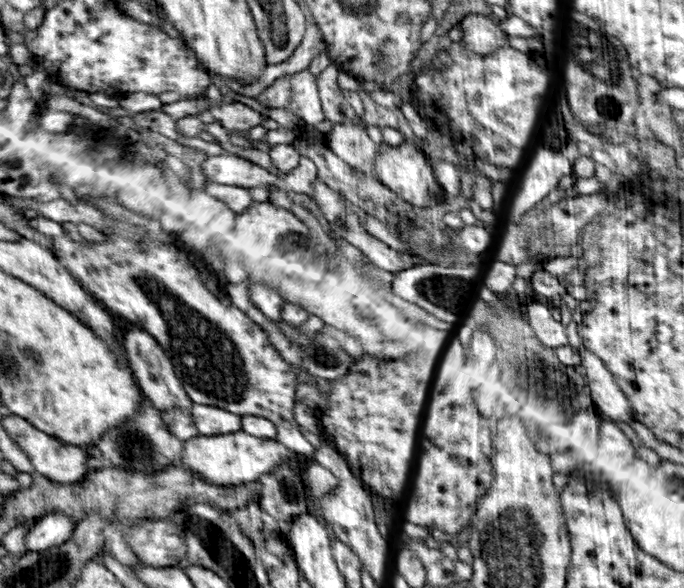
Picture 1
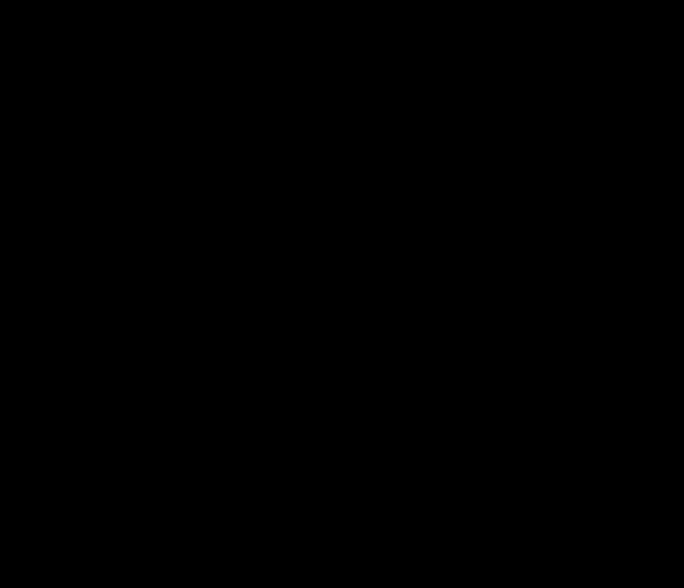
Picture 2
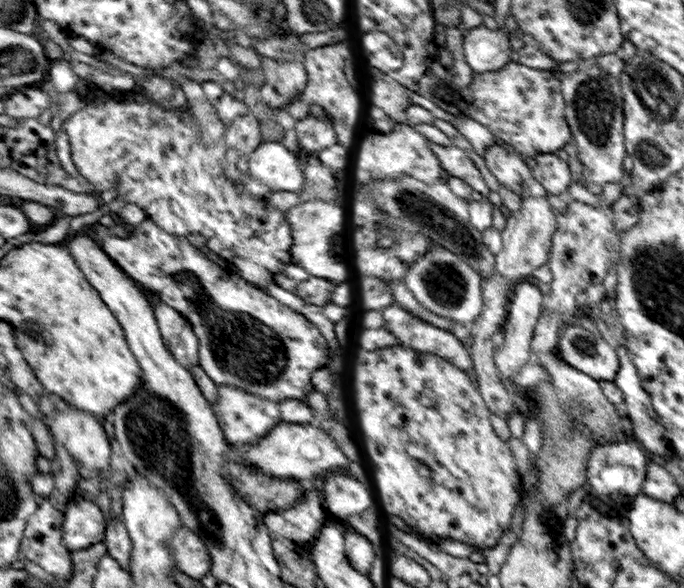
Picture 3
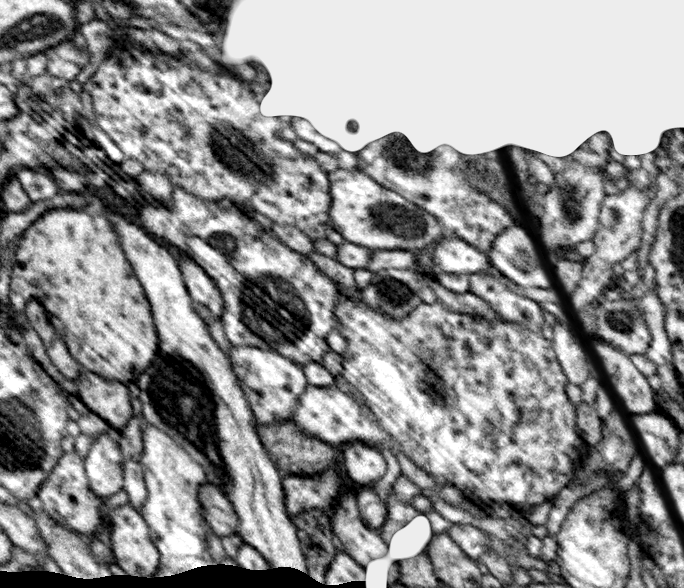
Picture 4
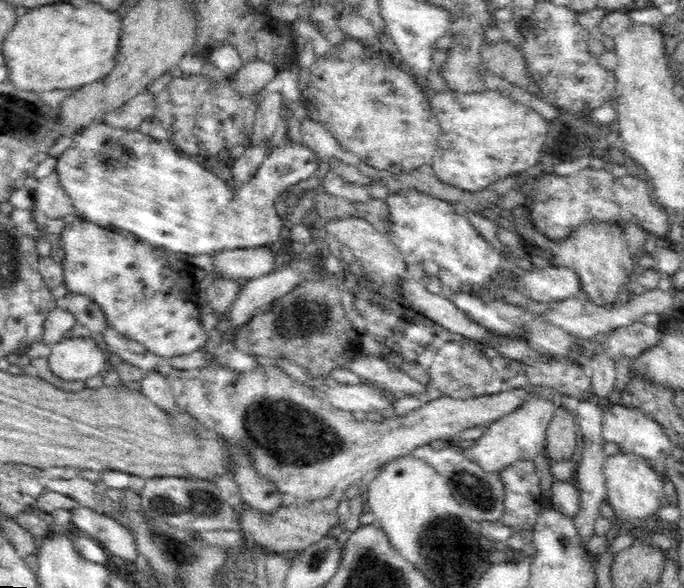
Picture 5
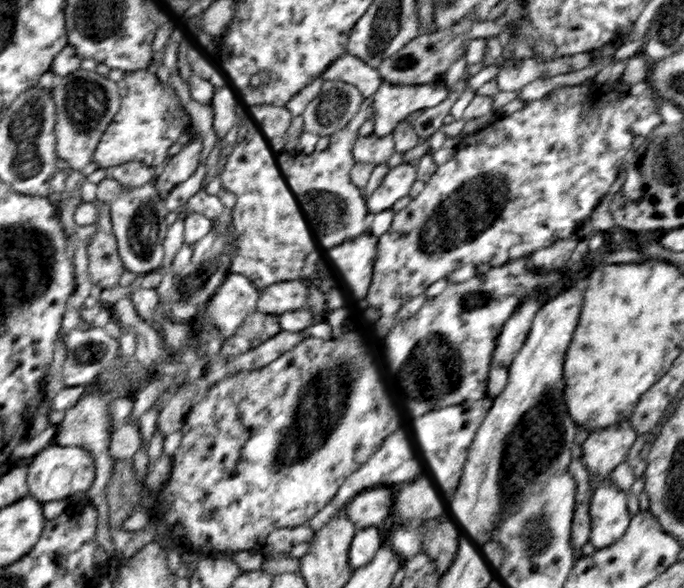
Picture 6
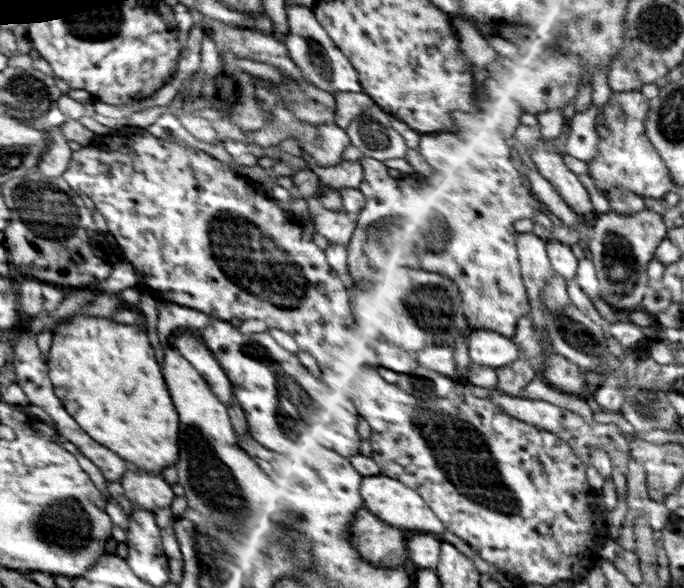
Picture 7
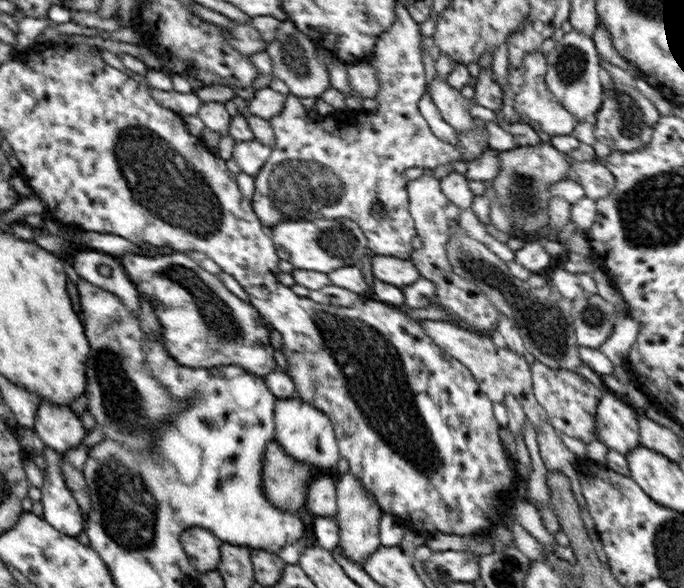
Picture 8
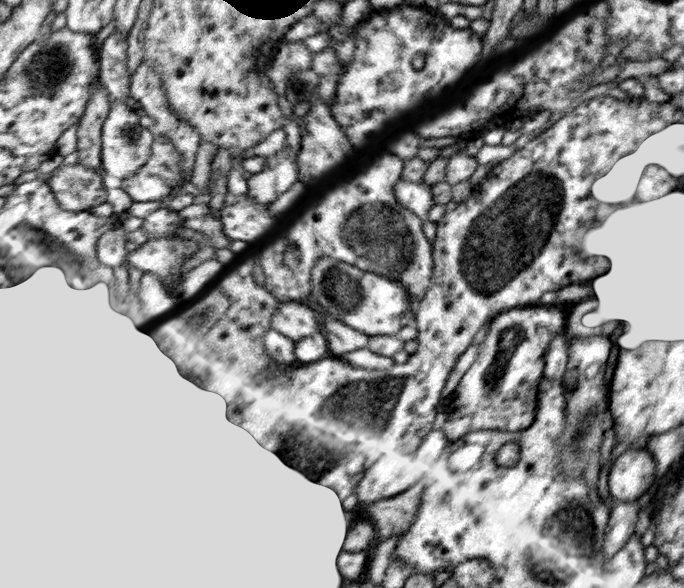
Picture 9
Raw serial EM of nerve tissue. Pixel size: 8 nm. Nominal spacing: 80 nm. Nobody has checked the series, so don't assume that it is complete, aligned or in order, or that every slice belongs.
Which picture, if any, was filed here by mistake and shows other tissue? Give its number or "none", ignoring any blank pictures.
5

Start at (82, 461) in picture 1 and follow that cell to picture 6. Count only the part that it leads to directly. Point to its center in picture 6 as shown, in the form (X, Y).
(603, 450)

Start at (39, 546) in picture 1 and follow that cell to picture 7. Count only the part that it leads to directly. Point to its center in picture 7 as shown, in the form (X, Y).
(148, 561)

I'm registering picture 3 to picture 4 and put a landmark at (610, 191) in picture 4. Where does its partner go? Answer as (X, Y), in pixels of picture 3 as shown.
(567, 216)

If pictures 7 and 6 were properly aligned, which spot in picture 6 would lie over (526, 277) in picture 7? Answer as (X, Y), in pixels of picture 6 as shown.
(230, 242)

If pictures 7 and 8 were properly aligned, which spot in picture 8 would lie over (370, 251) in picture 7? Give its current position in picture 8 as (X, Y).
(278, 188)

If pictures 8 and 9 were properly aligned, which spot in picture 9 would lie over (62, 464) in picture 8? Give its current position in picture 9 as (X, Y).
(624, 519)

